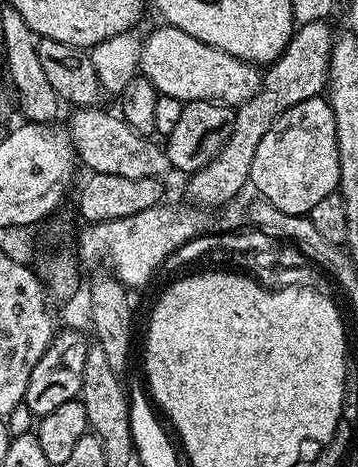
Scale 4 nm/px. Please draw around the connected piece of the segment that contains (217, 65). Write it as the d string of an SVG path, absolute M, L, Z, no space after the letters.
M166 24L143 38L139 57L139 74L153 84L153 88L165 96L173 96L183 103L222 102L225 106L238 108L248 102L261 85L261 70L258 65L229 56L201 40Z

